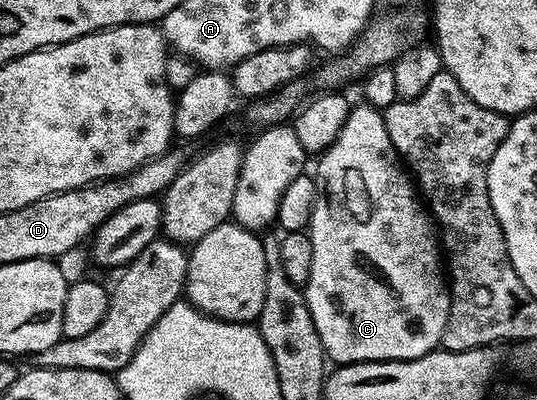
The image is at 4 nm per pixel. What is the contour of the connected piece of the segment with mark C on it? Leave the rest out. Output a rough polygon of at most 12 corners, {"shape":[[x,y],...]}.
{"shape":[[381,112],[317,158],[308,311],[327,358],[420,359],[440,237]]}

